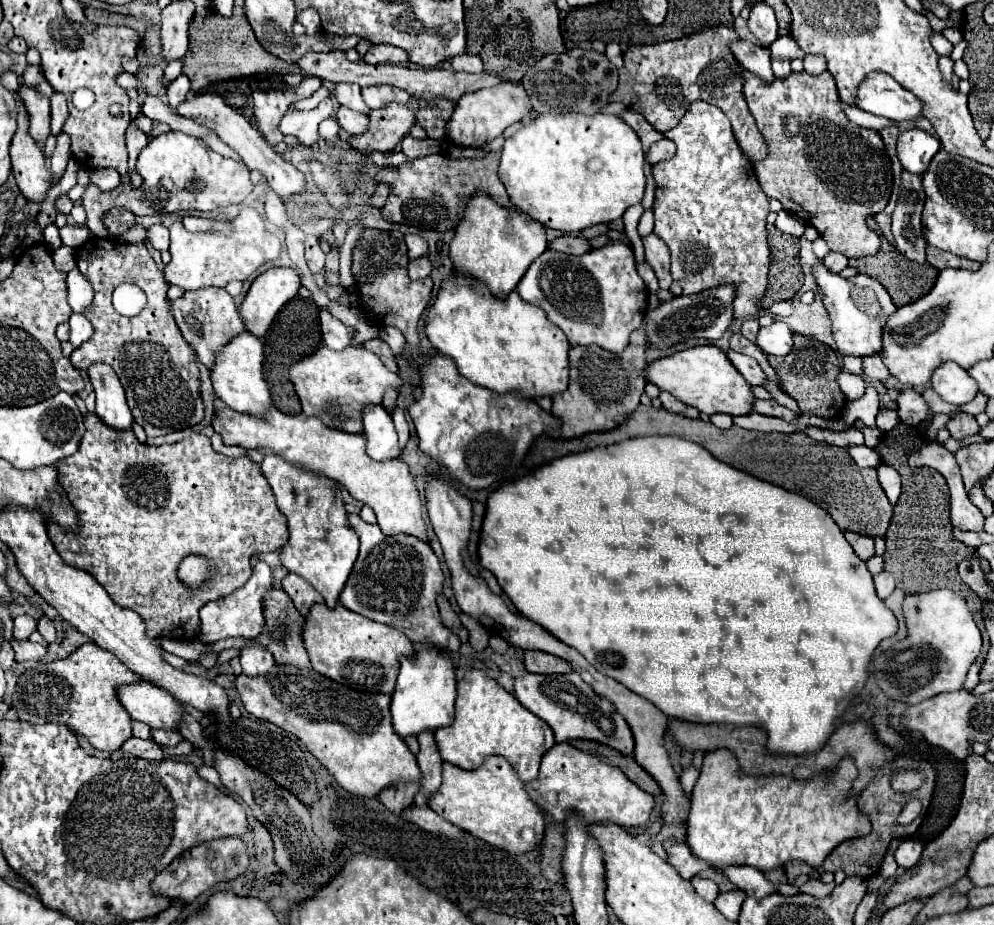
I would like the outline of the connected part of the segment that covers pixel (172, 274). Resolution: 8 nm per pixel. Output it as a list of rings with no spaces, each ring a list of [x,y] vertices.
[[[246,207],[240,211],[240,215],[232,221],[234,229],[228,235],[220,233],[188,233],[180,221],[170,225],[170,253],[172,261],[164,267],[166,281],[170,285],[178,285],[182,289],[200,289],[200,287],[224,287],[228,281],[244,281],[248,279],[258,267],[262,267],[268,261],[274,261],[280,257],[282,251],[282,241],[278,239],[276,233],[268,231],[264,217],[258,213],[254,207]]]

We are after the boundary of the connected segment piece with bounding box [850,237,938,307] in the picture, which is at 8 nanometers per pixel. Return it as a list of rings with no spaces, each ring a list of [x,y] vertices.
[[[886,237],[880,239],[880,251],[872,257],[862,257],[862,259],[850,259],[850,267],[858,269],[858,273],[866,273],[870,277],[874,277],[876,281],[880,281],[886,291],[890,293],[892,301],[896,307],[904,307],[908,303],[914,303],[916,299],[924,297],[926,293],[930,293],[930,289],[934,287],[936,283],[936,277],[938,277],[938,269],[932,267],[930,263],[912,263],[910,259],[904,259],[904,255],[900,255],[900,251],[896,251],[888,241]]]

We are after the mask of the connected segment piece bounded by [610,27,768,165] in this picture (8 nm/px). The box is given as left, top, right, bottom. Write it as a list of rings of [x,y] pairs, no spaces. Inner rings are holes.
[[[716,27],[676,41],[630,45],[624,53],[624,67],[620,69],[618,89],[612,93],[610,101],[620,101],[628,109],[638,111],[656,131],[662,133],[674,129],[680,123],[692,101],[700,99],[712,103],[728,115],[742,153],[750,159],[752,165],[756,165],[760,159],[766,159],[768,145],[764,143],[764,137],[760,135],[754,117],[746,107],[742,93],[744,69],[730,51],[730,43],[734,41],[740,41],[734,29]]]

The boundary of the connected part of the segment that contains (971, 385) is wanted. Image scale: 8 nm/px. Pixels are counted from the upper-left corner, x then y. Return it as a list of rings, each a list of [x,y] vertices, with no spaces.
[[[952,361],[942,363],[934,371],[934,375],[930,379],[930,385],[946,403],[956,405],[956,407],[966,405],[978,393],[978,385],[976,385],[976,381],[972,381],[968,371],[958,367]]]

